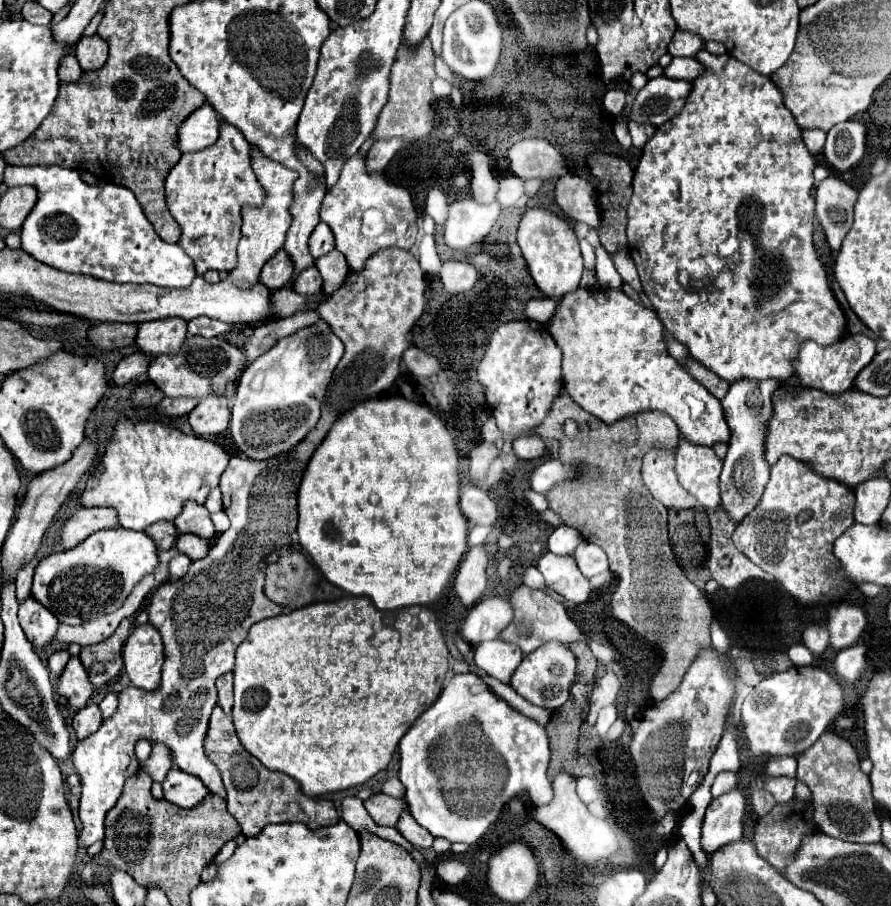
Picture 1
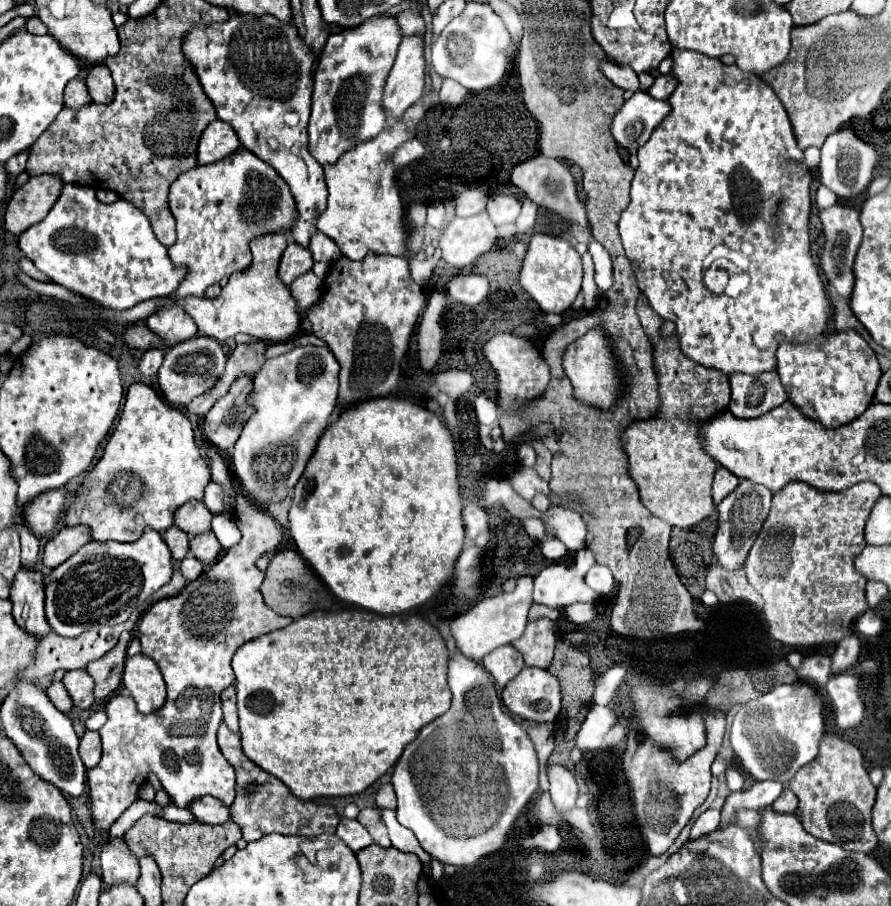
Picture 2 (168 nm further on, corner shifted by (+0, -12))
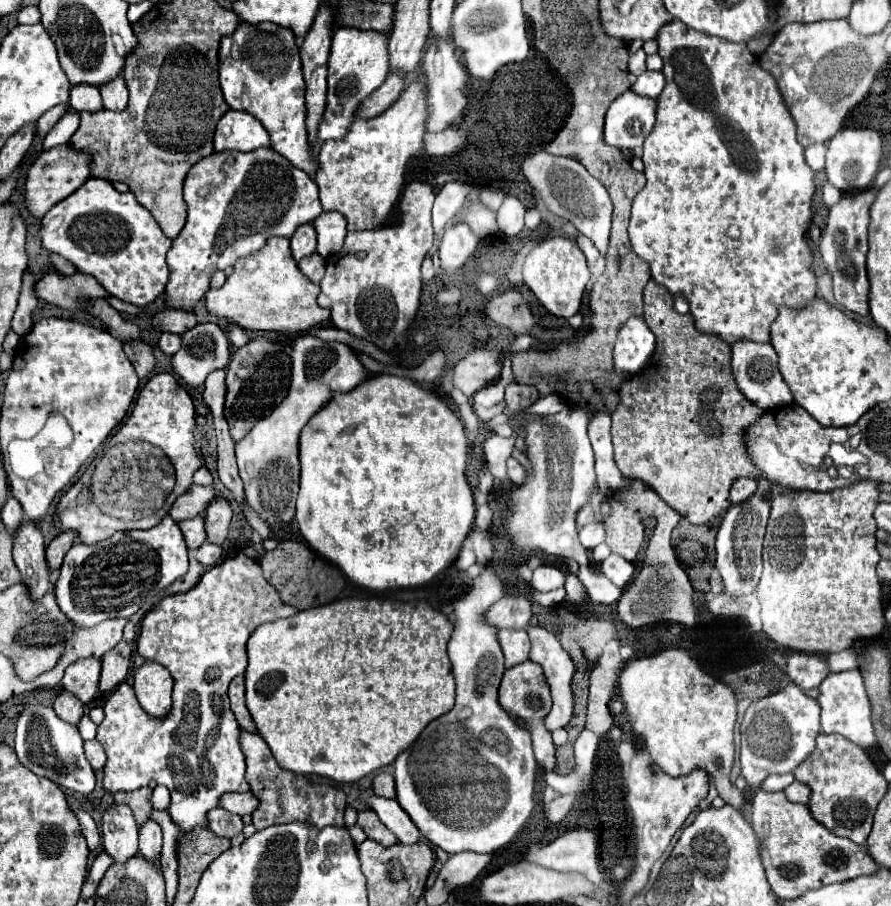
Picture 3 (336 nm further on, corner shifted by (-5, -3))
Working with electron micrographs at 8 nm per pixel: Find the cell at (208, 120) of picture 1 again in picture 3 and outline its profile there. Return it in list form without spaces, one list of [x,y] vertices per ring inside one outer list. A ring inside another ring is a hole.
[[[229,109],[217,123],[213,145],[215,151],[251,151],[269,147],[269,135],[253,115]]]

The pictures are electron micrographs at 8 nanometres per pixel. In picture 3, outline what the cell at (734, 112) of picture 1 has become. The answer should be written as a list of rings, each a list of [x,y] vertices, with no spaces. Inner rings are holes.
[[[673,19],[659,31],[657,37],[659,55],[665,61],[663,75],[667,79],[665,89],[659,95],[657,121],[651,135],[643,143],[643,163],[645,163],[645,187],[635,195],[631,221],[629,221],[629,239],[633,251],[649,263],[651,277],[657,285],[663,285],[673,297],[681,295],[689,301],[689,313],[695,321],[697,331],[703,335],[717,335],[727,345],[737,341],[755,341],[771,343],[769,327],[779,315],[781,307],[805,309],[817,297],[817,281],[813,271],[813,253],[807,245],[807,231],[811,227],[811,199],[815,195],[815,171],[805,163],[803,147],[797,141],[795,121],[783,101],[783,95],[777,89],[777,81],[765,69],[759,67],[759,61],[747,51],[745,43],[725,43],[725,39],[709,39],[709,35],[697,35],[689,31],[683,23]]]

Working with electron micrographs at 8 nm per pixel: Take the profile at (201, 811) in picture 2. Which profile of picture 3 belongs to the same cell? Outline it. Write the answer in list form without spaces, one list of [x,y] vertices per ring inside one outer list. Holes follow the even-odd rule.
[[[247,791],[247,793],[225,793],[219,799],[219,807],[223,807],[225,811],[231,811],[235,815],[247,815],[251,811],[255,811],[259,805],[257,797]]]

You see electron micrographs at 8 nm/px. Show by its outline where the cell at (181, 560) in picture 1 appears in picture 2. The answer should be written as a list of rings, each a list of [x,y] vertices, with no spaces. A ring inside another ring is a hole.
[[[186,556],[186,558],[182,560],[180,570],[182,570],[182,574],[184,574],[188,580],[196,580],[196,578],[204,572],[204,562],[196,560],[194,556]]]

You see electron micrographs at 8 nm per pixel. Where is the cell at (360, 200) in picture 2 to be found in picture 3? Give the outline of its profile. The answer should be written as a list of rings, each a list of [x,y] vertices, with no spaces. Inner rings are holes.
[[[421,67],[415,81],[381,115],[357,119],[353,131],[341,141],[323,143],[319,151],[319,171],[315,183],[323,211],[337,211],[347,219],[347,231],[381,229],[399,201],[405,165],[410,158],[425,155],[423,133],[427,119],[427,83]]]

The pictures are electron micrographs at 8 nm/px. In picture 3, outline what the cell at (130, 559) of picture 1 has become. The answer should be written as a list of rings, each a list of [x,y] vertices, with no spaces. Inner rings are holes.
[[[167,515],[147,531],[125,531],[97,545],[75,543],[63,559],[55,583],[59,609],[75,627],[95,627],[113,617],[129,619],[155,593],[187,573],[187,545],[177,523]]]

